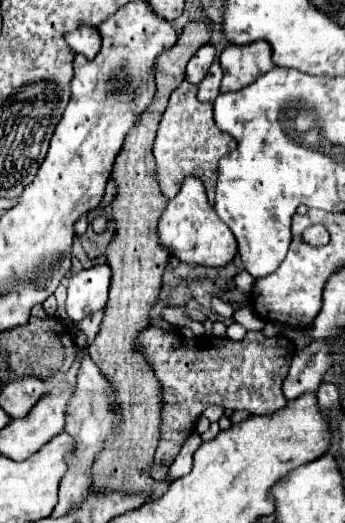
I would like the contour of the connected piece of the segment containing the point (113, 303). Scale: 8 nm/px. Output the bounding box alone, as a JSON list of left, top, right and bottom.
[88,20,212,500]

